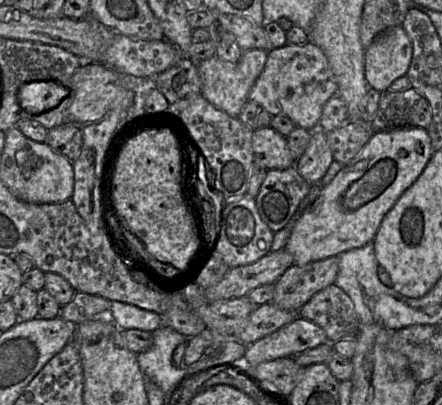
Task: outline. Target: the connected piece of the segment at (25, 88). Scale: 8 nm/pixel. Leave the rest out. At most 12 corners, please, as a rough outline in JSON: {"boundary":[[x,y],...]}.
{"boundary":[[54,80],[23,84],[20,107],[32,115],[56,108],[69,89]]}

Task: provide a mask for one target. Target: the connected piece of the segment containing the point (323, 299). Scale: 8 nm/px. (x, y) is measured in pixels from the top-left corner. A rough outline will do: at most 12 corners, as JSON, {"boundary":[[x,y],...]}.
{"boundary":[[336,284],[313,295],[298,316],[332,343],[360,329],[353,301]]}

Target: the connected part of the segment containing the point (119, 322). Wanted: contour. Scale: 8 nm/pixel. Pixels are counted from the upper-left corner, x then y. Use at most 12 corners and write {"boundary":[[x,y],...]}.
{"boundary":[[118,301],[108,318],[120,330],[153,332],[160,314]]}

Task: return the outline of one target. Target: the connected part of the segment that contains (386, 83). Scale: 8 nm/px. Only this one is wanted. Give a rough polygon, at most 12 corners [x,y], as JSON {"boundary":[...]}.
{"boundary":[[402,26],[365,51],[369,88],[389,91],[407,75],[412,42]]}

